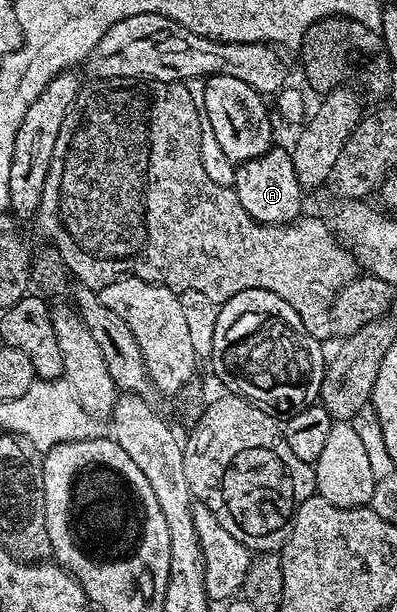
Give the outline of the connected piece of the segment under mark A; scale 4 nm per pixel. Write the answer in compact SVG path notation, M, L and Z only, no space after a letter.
M280 145L273 146L272 150L239 164L235 168L234 190L238 201L242 201L242 209L246 209L246 213L250 213L250 217L256 223L283 225L295 223L301 218L302 192L298 185L298 177L294 173L292 156L285 148L283 151Z

